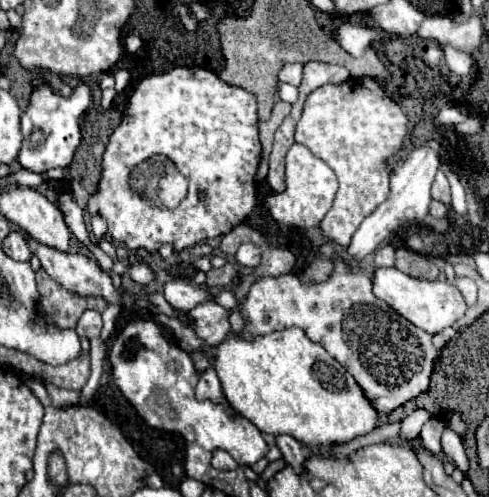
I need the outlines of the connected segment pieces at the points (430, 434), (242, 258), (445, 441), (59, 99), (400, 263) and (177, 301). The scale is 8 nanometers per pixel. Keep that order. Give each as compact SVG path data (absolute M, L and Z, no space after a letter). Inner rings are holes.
M430 418L422 428L422 446L434 456L440 454L440 436L442 436L442 420Z
M240 244L240 248L238 248L234 258L236 258L236 262L246 264L246 266L258 266L260 250L254 244Z
M446 428L446 430L444 430L444 436L442 436L442 448L444 448L444 454L446 454L450 460L454 460L454 464L462 470L462 474L464 474L464 478L466 478L466 476L468 476L468 460L466 460L466 454L464 454L464 450L462 450L462 442L460 442L458 434Z
M36 84L32 98L30 98L30 106L22 114L24 142L22 142L22 150L18 156L18 162L22 164L22 168L32 170L36 174L44 174L52 168L66 168L72 162L76 148L80 146L78 118L90 108L90 102L92 102L92 96L86 84L80 84L76 88L76 94L68 98L56 94L50 86Z
M404 248L396 250L396 268L420 280L436 280L440 274L438 266L428 256L412 252L412 250L404 250Z
M168 280L166 282L166 300L174 310L188 312L194 306L206 302L206 298L210 298L210 294L200 286L192 286L190 281Z

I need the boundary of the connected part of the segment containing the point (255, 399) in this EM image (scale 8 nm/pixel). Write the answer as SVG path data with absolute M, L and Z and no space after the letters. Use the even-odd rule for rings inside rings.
M286 328L268 336L256 336L252 342L232 336L226 338L220 346L208 346L208 352L214 356L214 368L230 406L234 406L234 410L238 410L270 436L290 434L308 446L328 446L350 442L356 436L366 436L378 426L378 412L364 396L354 376L320 344L310 342L300 328Z

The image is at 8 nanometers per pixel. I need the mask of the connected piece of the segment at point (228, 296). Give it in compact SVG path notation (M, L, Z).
M222 290L222 292L218 292L214 298L212 298L216 304L220 304L222 308L228 308L228 310L234 310L234 308L238 308L238 300L234 298L234 294L232 292L228 292L228 290Z

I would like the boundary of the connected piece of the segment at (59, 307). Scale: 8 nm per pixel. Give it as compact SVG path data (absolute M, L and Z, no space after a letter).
M40 268L36 272L36 282L40 290L40 306L42 306L42 318L46 322L58 324L60 328L76 328L78 318L82 316L84 310L92 308L102 312L108 304L102 298L80 298L80 296L70 296L70 292L62 292L50 276L46 276L46 270Z

